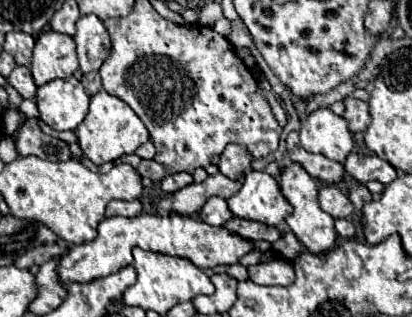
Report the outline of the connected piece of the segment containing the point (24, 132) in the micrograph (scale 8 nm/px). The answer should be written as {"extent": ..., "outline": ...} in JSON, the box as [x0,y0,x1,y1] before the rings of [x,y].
{"extent":[16,119,70,161],"outline":[[[28,119],[18,131],[16,131],[16,151],[20,157],[36,155],[46,161],[66,161],[70,159],[70,149],[64,141],[54,139],[38,127],[36,119]]]}

